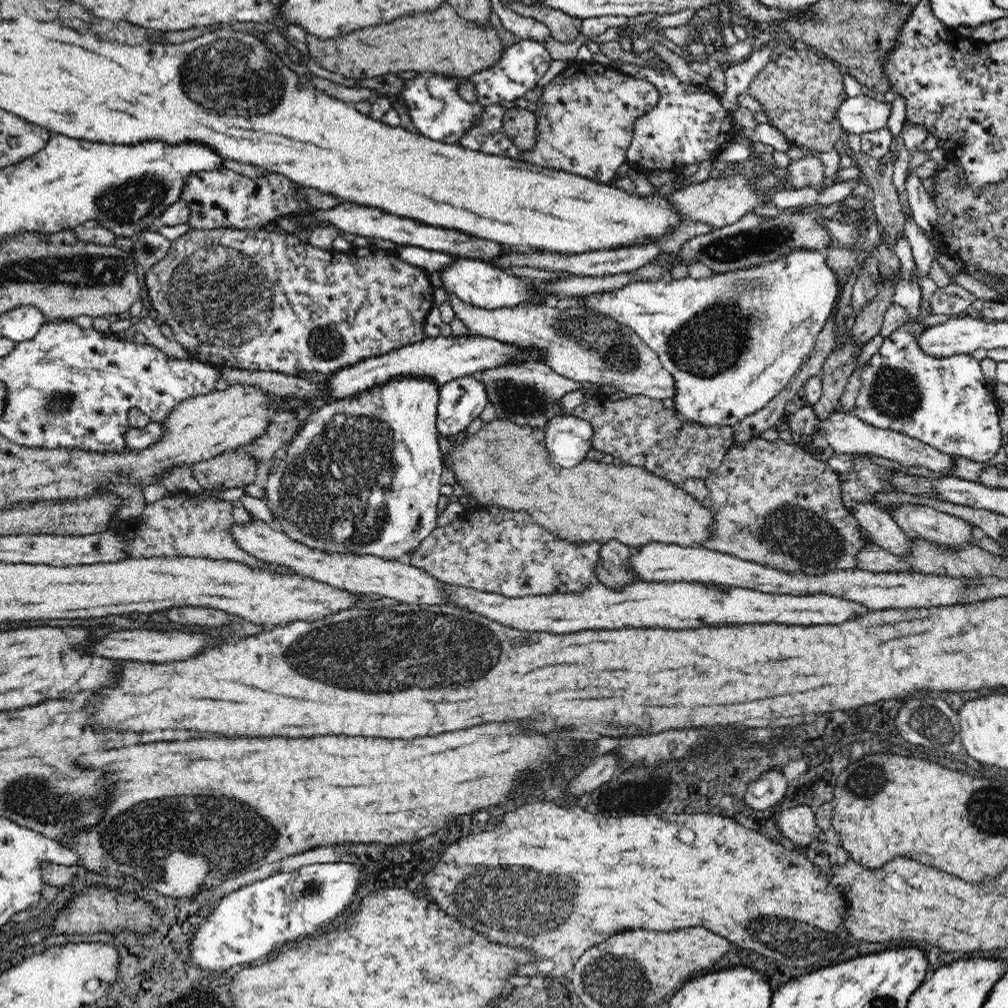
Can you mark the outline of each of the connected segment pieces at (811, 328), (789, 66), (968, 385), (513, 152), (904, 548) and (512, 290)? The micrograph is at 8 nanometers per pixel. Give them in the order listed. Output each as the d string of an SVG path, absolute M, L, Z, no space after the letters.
M796 250L780 258L770 264L762 264L754 268L744 268L727 273L714 273L711 278L696 280L691 277L682 278L666 284L662 279L660 282L634 282L628 286L624 286L616 292L606 292L606 294L592 294L583 298L585 306L590 310L601 312L606 316L611 316L616 322L625 324L637 336L654 351L660 358L664 369L674 377L674 396L673 408L676 411L677 419L683 424L700 425L704 428L714 428L737 425L747 416L754 414L761 408L764 408L772 398L774 398L780 390L782 390L795 372L800 369L804 358L812 352L814 344L818 340L818 335L827 320L832 317L836 310L840 296L842 295L843 286L840 285L839 277L836 272L828 266L827 256L820 251L814 250Z
M788 48L749 84L747 94L764 106L770 124L786 134L798 148L828 152L842 138L842 127L836 119L836 108L847 99L842 85L843 69L832 59L817 55L815 50Z
M909 320L884 339L860 374L862 388L855 415L876 428L901 432L951 456L974 462L994 458L1007 436L1006 432L1002 435L995 385L986 380L972 355L946 359L925 356L916 341L922 330L924 327Z
M503 105L486 107L479 125L464 133L459 144L474 151L520 160L522 150L512 142L503 127L507 110Z
M873 504L862 506L855 514L855 518L867 528L867 532L871 532L871 538L882 549L902 558L911 555L913 539L878 506L873 506Z
M458 258L457 262L437 272L442 281L442 287L448 294L452 293L467 304L480 308L492 309L502 306L516 306L521 303L545 303L543 298L535 296L533 286L529 288L529 284L525 284L520 278L477 259Z

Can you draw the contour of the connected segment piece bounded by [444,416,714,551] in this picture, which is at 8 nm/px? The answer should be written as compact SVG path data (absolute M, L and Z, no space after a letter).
M496 417L491 423L484 423L481 430L472 437L465 439L462 445L455 448L445 459L446 466L454 470L458 484L465 490L465 494L459 499L459 503L467 508L469 505L468 495L472 494L476 498L476 506L480 505L496 505L508 510L526 511L541 527L547 528L554 535L559 536L561 539L571 540L573 543L591 543L592 541L598 542L601 545L611 540L620 541L622 544L628 545L631 550L639 551L647 544L660 543L660 544L676 544L685 547L705 547L705 544L711 539L713 535L713 516L714 513L710 508L704 507L704 502L696 500L691 494L688 494L683 487L678 488L672 481L666 480L656 476L650 471L644 470L642 467L630 465L614 465L604 463L602 461L591 461L584 459L580 464L573 467L563 467L556 464L550 456L549 450L545 445L545 431L540 429L518 426L518 424L511 420L502 420Z

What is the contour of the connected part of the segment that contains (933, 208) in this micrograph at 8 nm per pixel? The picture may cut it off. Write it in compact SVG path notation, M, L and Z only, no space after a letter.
M911 173L905 180L905 188L914 221L924 232L934 232L938 224L937 206L920 178Z

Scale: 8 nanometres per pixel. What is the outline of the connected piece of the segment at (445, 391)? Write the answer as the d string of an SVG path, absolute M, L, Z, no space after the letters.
M475 375L463 376L443 384L438 394L438 436L451 444L452 441L448 440L456 440L470 422L480 416L487 402L484 385Z

